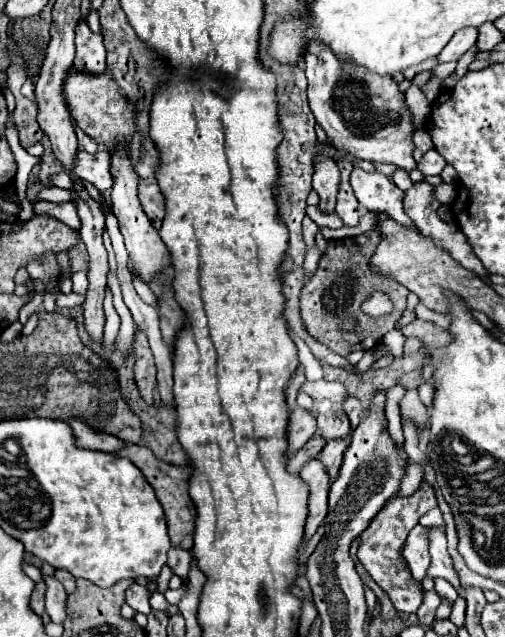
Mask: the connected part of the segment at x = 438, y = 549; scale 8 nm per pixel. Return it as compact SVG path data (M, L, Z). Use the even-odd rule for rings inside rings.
M432 526L432 528L426 528L426 532L428 532L428 540L430 540L430 558L432 558L430 568L428 568L428 576L446 578L458 590L458 594L462 594L460 582L458 582L454 566L452 566L452 558L446 550L446 532L444 532L444 528Z

